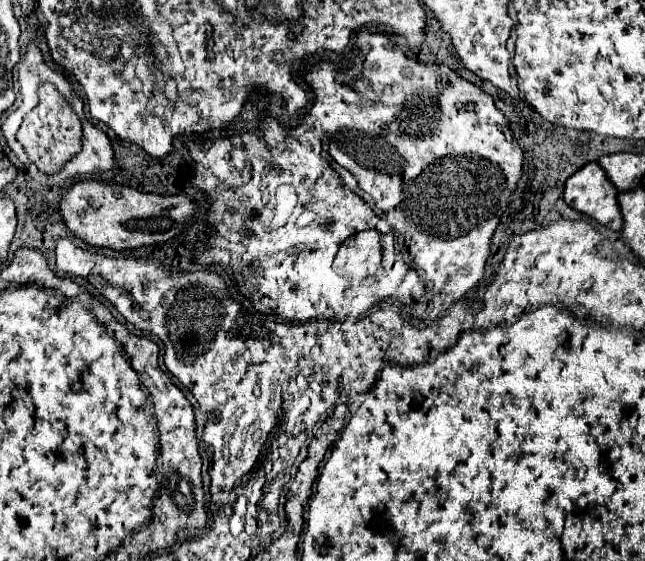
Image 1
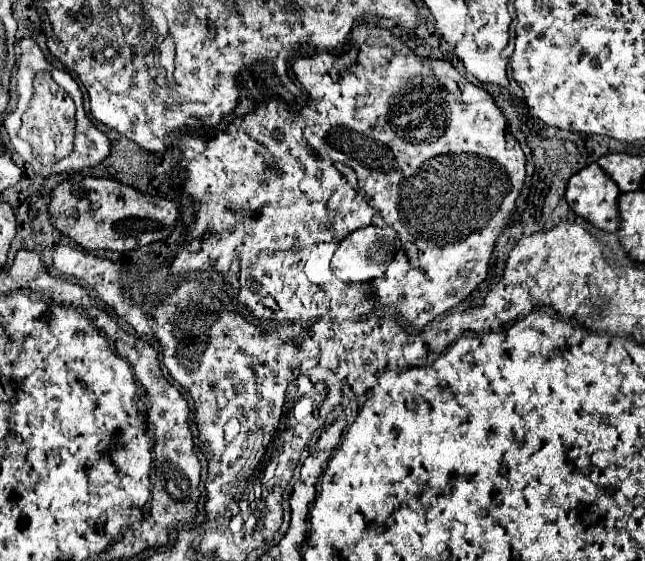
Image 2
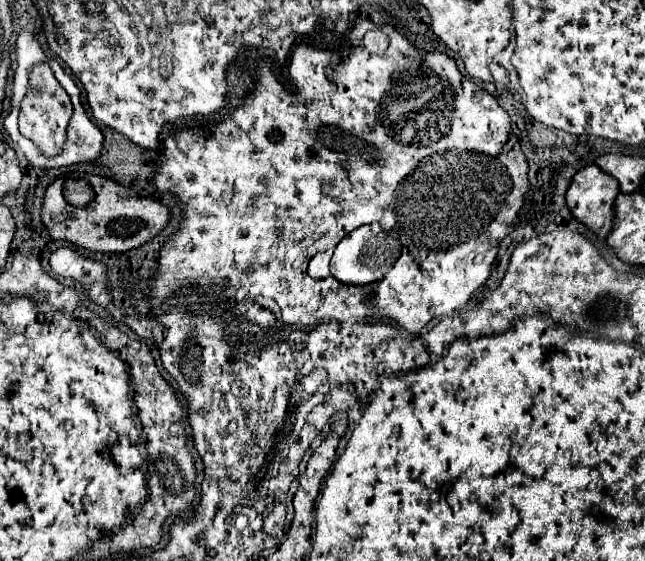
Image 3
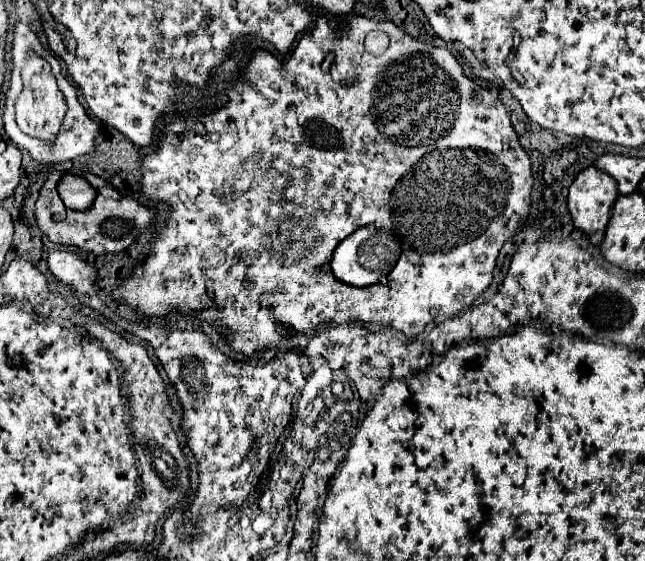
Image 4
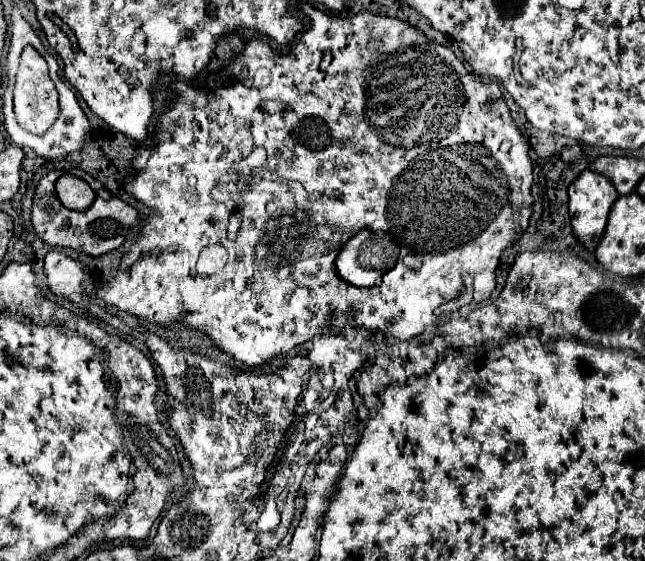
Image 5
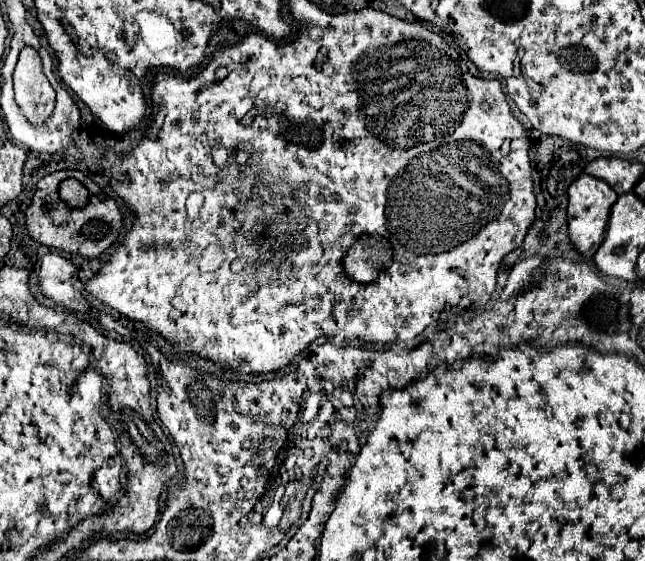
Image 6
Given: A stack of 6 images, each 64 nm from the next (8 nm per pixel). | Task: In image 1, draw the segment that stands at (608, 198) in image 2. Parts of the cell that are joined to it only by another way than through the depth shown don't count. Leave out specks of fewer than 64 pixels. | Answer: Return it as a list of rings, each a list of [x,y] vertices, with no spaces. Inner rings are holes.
[[[588,162],[566,182],[564,202],[574,210],[596,218],[612,230],[622,228],[622,214],[616,200],[618,190],[602,172],[598,162]]]

